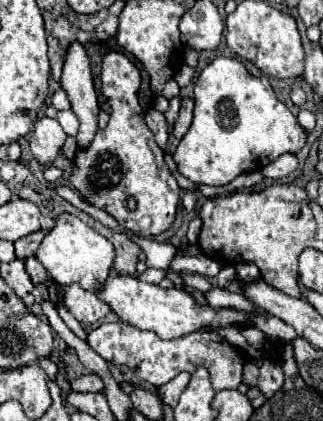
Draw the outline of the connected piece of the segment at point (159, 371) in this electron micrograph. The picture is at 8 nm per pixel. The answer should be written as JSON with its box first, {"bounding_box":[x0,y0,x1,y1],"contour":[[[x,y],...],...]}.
{"bounding_box":[88,321,244,391],"contour":[[[116,321],[116,323],[98,325],[88,335],[88,345],[104,361],[110,361],[114,365],[126,365],[142,381],[148,381],[150,385],[156,385],[156,387],[168,383],[182,371],[194,373],[200,365],[208,369],[214,391],[236,389],[242,381],[244,355],[240,351],[236,351],[226,339],[218,337],[216,333],[208,333],[208,331],[196,331],[196,333],[188,333],[188,335],[164,341],[164,339],[156,337],[156,333],[152,333],[152,331],[140,331],[128,323]]]}

